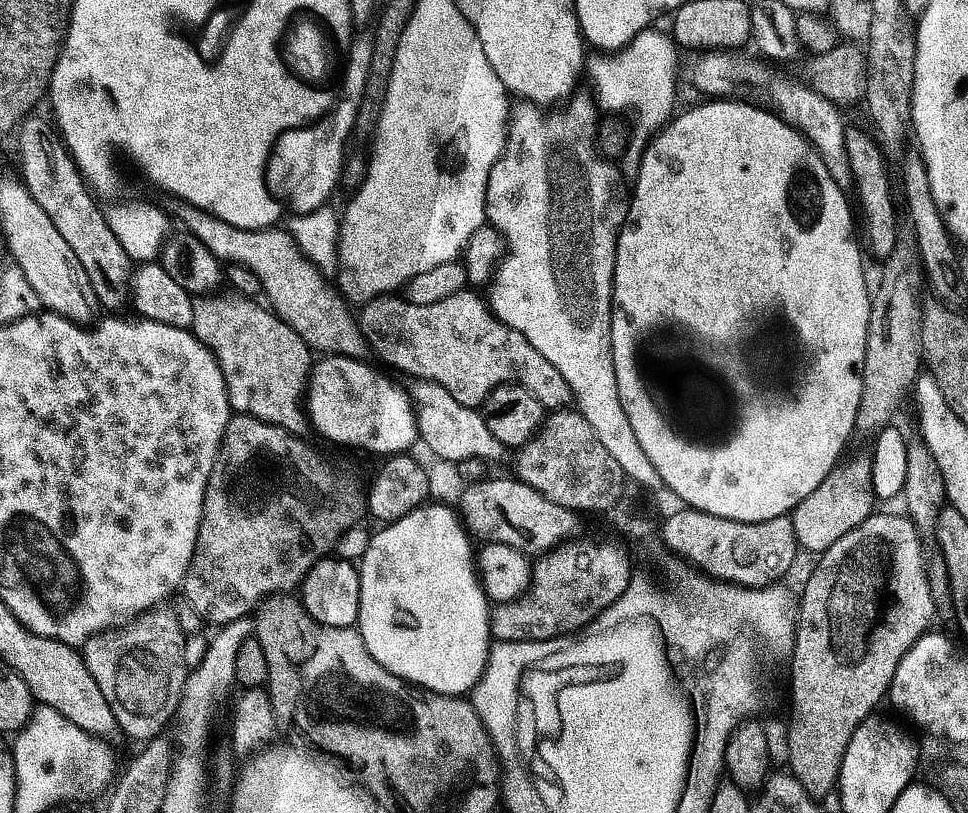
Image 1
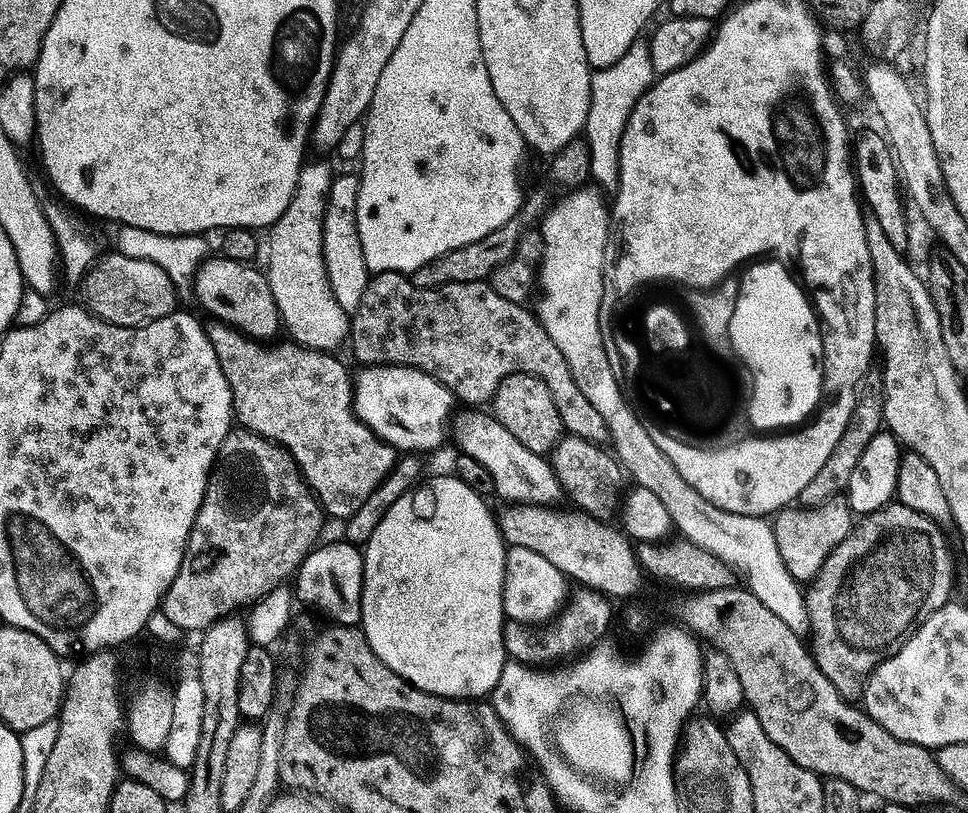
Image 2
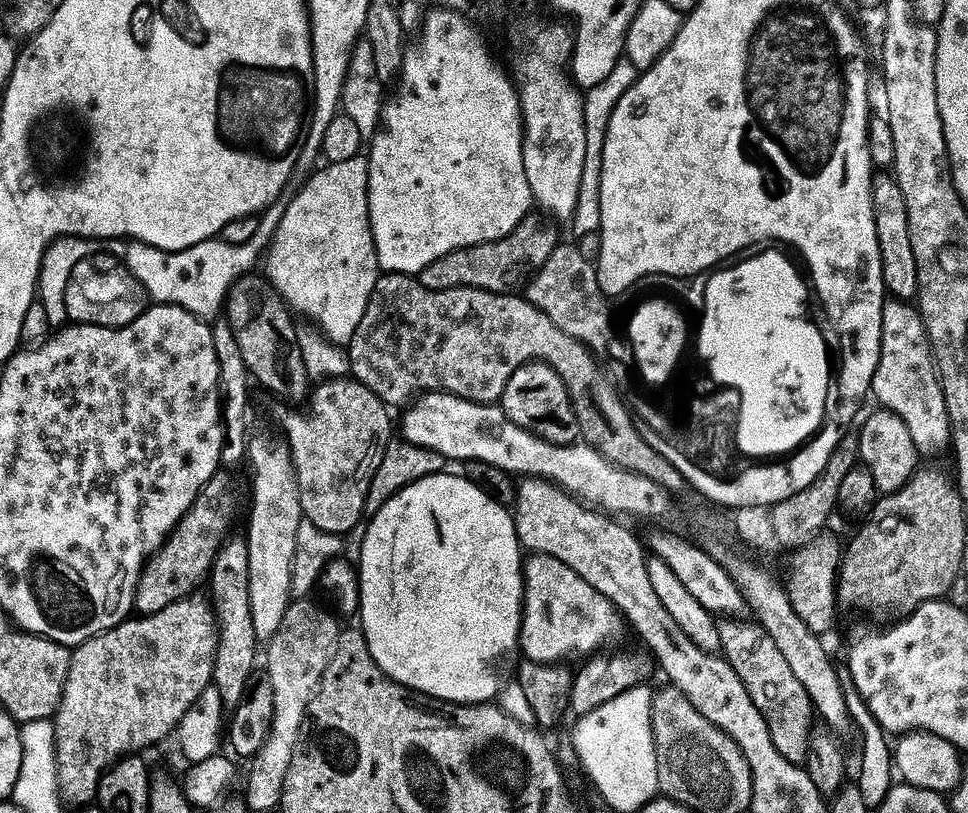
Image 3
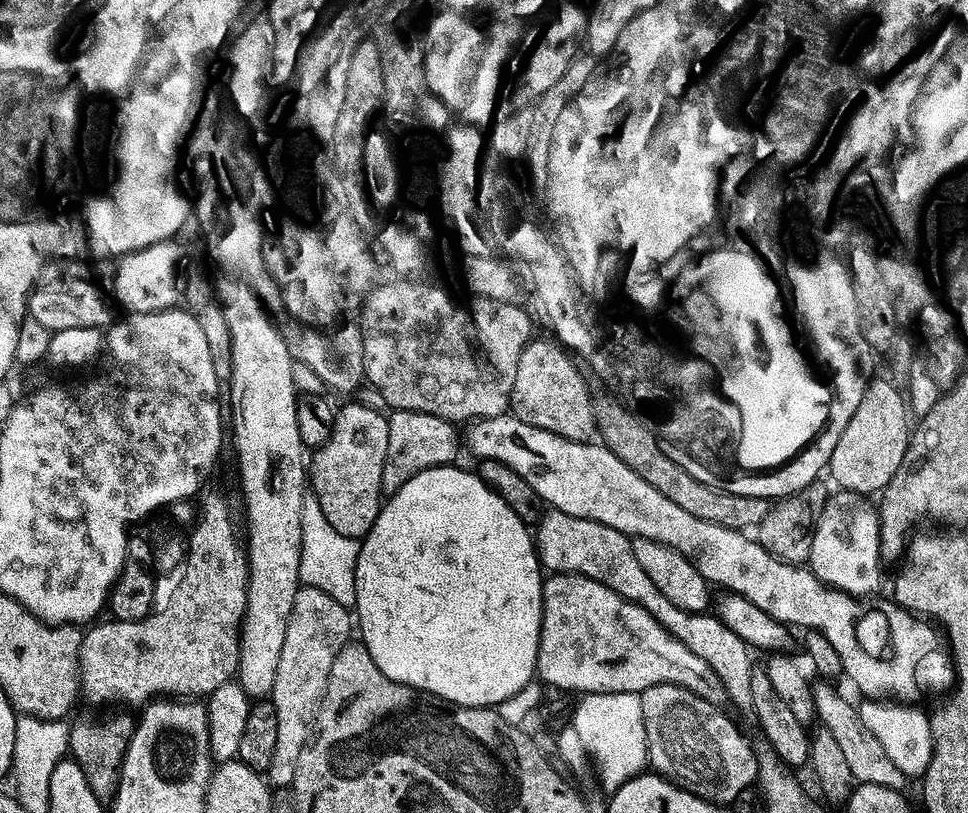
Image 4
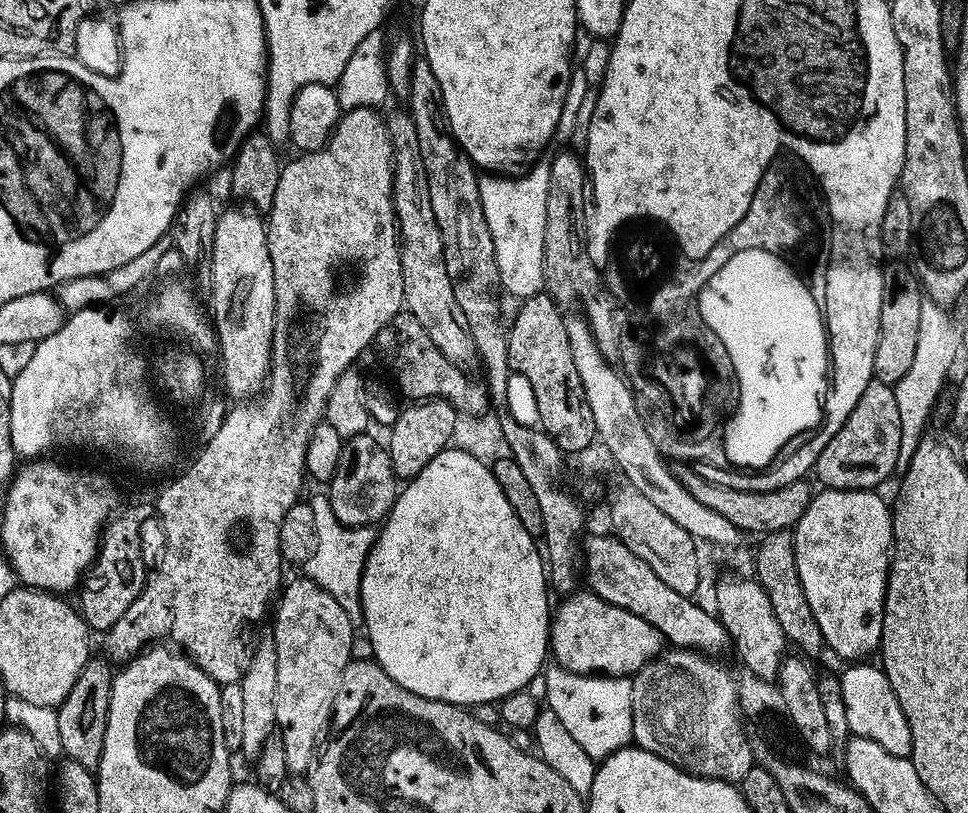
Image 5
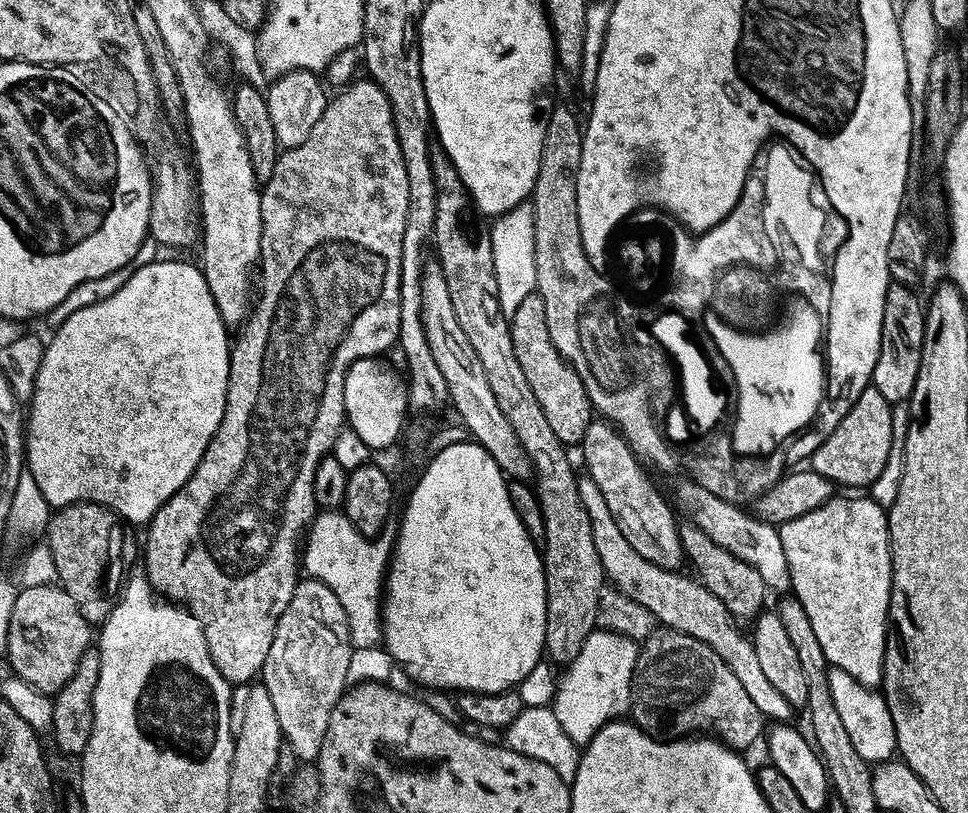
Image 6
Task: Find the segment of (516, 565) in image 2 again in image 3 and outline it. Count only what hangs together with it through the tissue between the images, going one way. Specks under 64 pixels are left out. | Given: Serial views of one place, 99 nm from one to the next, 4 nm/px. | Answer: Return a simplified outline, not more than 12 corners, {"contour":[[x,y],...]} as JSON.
{"contour":[[564,562],[524,566],[521,653],[586,658],[621,613]]}

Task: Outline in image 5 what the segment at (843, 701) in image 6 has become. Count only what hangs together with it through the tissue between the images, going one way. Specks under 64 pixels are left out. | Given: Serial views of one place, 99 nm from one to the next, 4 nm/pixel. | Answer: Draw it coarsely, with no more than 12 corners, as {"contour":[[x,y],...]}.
{"contour":[[883,667],[840,676],[848,731],[911,757],[910,722]]}

